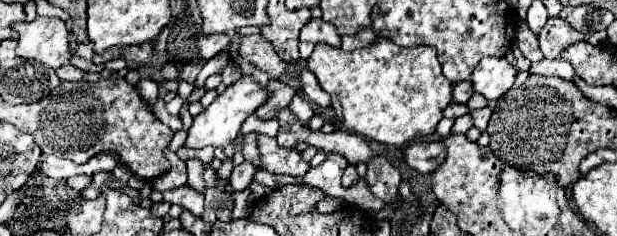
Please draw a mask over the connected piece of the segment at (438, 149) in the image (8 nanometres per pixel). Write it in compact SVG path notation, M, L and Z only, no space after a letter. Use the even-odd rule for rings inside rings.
M414 142L406 148L404 160L418 172L432 172L444 162L444 156L446 152L442 142Z

